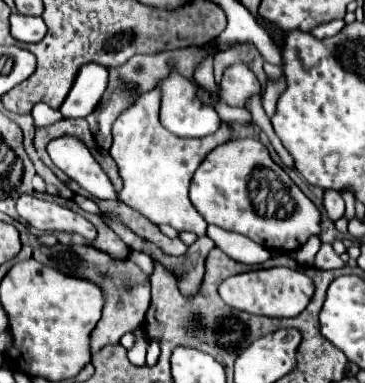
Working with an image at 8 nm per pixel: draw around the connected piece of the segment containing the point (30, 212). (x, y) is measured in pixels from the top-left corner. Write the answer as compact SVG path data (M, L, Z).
M21 195L17 199L17 211L19 215L35 229L41 231L77 231L81 233L89 243L95 239L97 229L93 223L89 223L83 215L61 207L51 201L43 201L31 195Z

